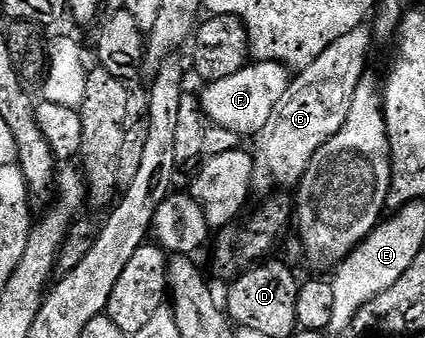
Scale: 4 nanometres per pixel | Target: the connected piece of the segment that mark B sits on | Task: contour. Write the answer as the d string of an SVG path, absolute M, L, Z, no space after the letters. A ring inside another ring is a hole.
M362 25L351 29L351 33L343 33L343 37L327 45L311 65L296 72L287 93L283 93L283 101L275 105L275 113L271 113L267 125L263 125L255 137L257 148L251 151L254 192L273 193L278 189L296 188L303 173L307 173L307 165L311 165L311 157L315 157L317 150L347 121L355 89L366 74L369 45L375 40L374 32L367 28Z

